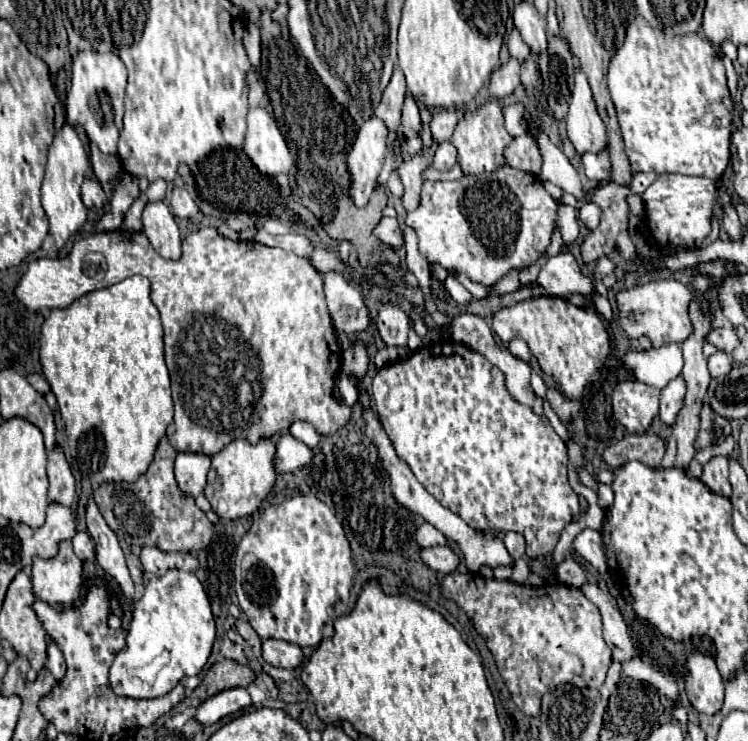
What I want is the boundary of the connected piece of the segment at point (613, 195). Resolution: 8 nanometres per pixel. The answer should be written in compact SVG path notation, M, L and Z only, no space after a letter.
M636 173L632 177L632 181L628 185L618 185L618 183L604 183L600 185L594 193L592 193L592 201L602 209L602 217L600 217L600 225L590 231L590 235L586 237L584 245L582 245L582 259L584 263L596 261L602 255L610 255L614 251L614 247L620 247L620 255L626 261L634 259L634 249L636 245L632 243L630 235L628 235L628 211L626 211L626 195L630 193L644 193L646 187L656 179L656 173Z

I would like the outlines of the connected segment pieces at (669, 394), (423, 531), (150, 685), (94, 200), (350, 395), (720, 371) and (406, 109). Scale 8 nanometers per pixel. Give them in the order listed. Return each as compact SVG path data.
M682 377L672 379L664 389L662 389L662 399L660 399L660 419L666 425L672 425L678 411L684 405L684 395L686 395L686 381Z
M424 523L420 525L420 529L416 531L416 541L422 549L428 549L428 547L436 547L436 545L446 545L446 537L430 523Z
M168 569L162 577L148 579L142 599L134 603L134 615L128 629L126 647L116 655L110 667L110 685L116 691L116 695L124 695L132 699L162 697L170 693L180 683L182 677L200 673L212 651L214 637L216 637L216 623L214 623L212 607L198 577L194 573L186 573L180 569Z
M88 179L84 181L84 187L82 187L82 201L88 209L104 209L106 205L106 193L102 191L100 183L96 179Z
M344 373L338 375L336 395L338 395L344 403L348 403L348 405L354 405L356 399L358 399L358 389L356 389L356 385L354 385L354 383L348 379L348 375L344 375Z
M716 351L712 357L708 357L708 369L712 377L726 375L732 369L732 359L724 351Z
M406 93L406 101L402 105L402 117L400 117L400 127L398 133L404 137L412 137L412 135L420 135L420 113L418 113L418 105L414 101L414 97L410 93Z

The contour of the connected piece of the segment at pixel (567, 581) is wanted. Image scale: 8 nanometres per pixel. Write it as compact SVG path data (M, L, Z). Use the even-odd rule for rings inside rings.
M574 559L562 561L558 565L558 569L556 569L556 575L564 585L570 585L570 587L582 587L586 583L586 575L584 575L582 567Z

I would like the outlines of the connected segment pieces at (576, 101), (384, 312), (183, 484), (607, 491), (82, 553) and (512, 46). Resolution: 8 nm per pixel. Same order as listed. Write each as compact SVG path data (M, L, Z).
M576 69L576 83L570 99L570 111L566 117L568 137L576 151L584 155L586 151L602 151L608 145L606 125L596 111L596 103L582 69Z
M384 305L376 317L378 333L382 341L390 347L402 347L408 343L408 331L410 331L410 319L398 305Z
M178 453L174 463L174 475L184 495L198 497L204 491L206 475L210 469L210 457L198 453Z
M600 485L600 489L598 489L598 505L602 509L608 509L612 505L612 499L614 499L612 487L610 485Z
M78 531L78 533L72 537L72 543L74 543L74 553L76 553L82 561L94 557L94 543L92 543L92 537L90 537L86 531Z
M516 28L512 30L508 38L508 50L511 57L523 62L530 55L530 48L523 41L520 33Z

